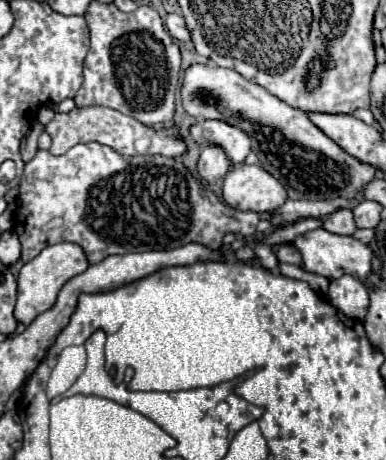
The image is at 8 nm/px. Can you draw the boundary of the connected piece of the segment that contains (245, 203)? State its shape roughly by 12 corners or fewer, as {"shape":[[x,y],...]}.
{"shape":[[259,165],[231,169],[223,201],[237,211],[273,211],[285,187]]}

